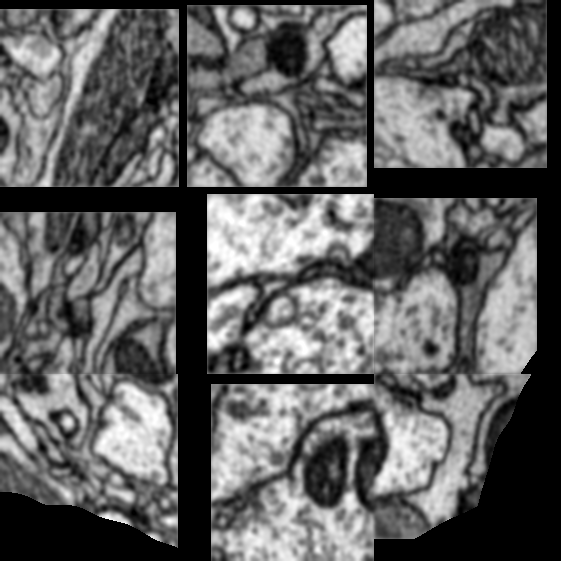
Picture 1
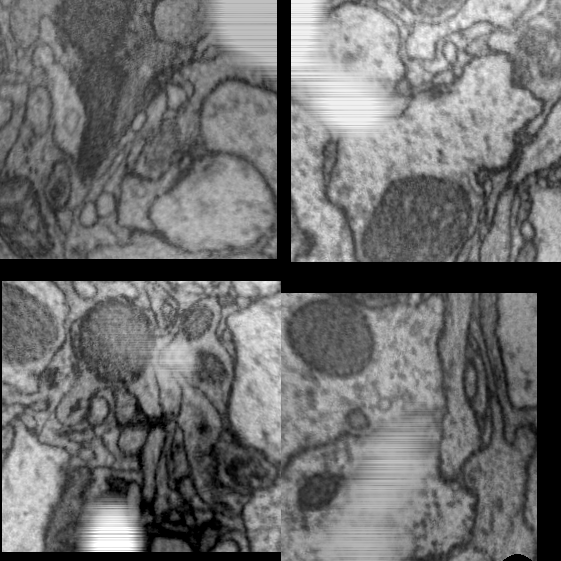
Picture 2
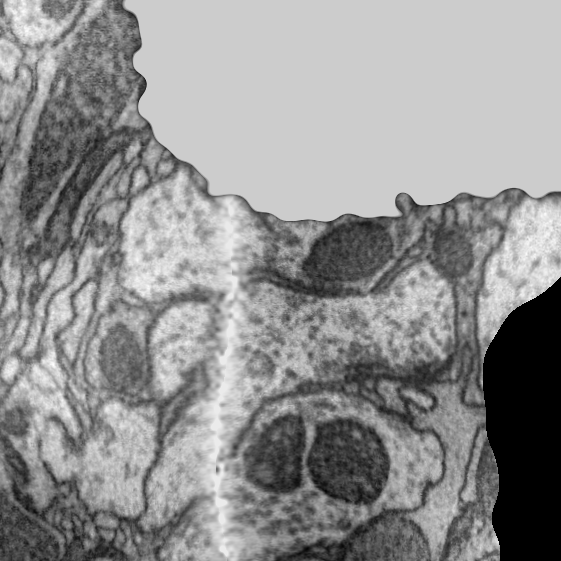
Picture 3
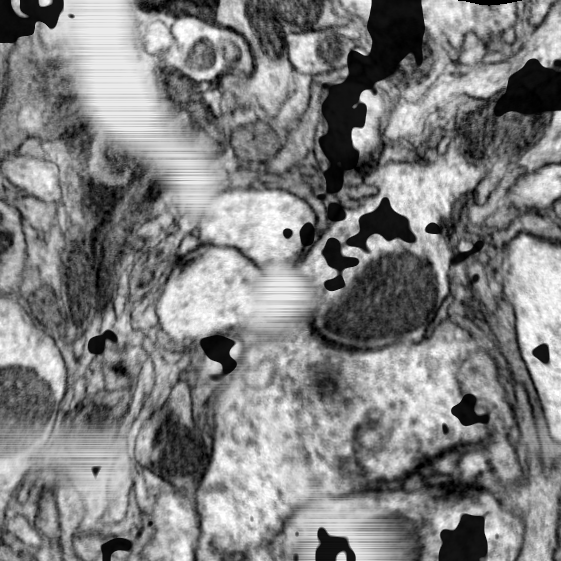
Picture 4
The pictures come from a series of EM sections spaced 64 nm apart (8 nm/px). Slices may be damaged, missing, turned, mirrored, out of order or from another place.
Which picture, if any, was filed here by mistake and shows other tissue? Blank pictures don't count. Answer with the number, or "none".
none

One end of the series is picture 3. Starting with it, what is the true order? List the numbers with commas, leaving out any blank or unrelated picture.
3, 1, 4, 2

